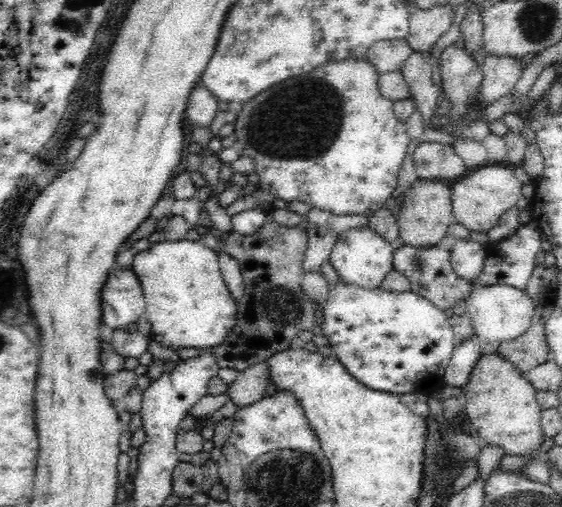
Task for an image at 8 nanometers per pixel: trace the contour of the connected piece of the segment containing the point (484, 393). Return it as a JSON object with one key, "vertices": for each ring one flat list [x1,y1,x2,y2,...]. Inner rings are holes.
{"vertices":[[498,352,481,355,462,389,463,411,488,445,503,447,510,456,526,456,540,446,542,408,535,398,536,389,510,360]]}

